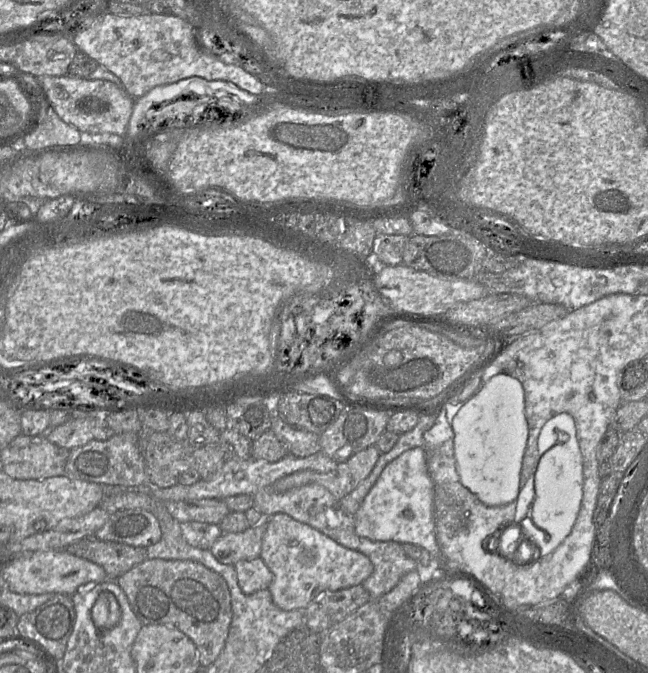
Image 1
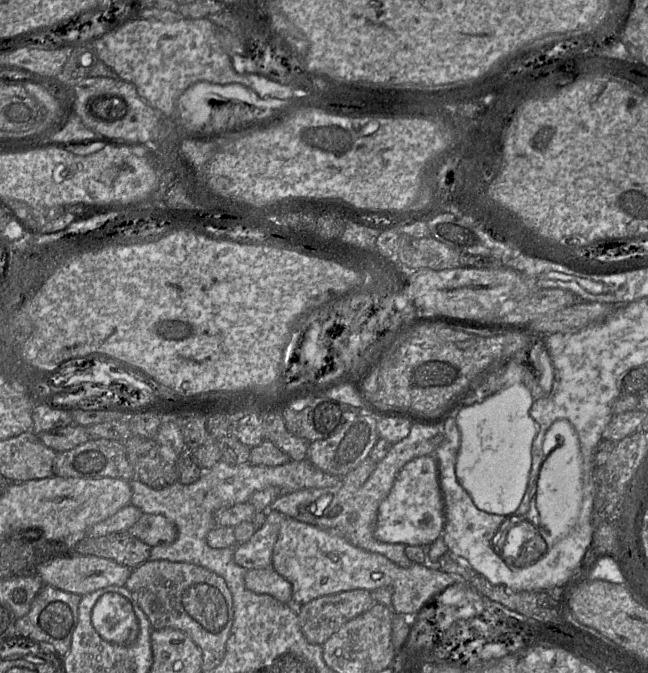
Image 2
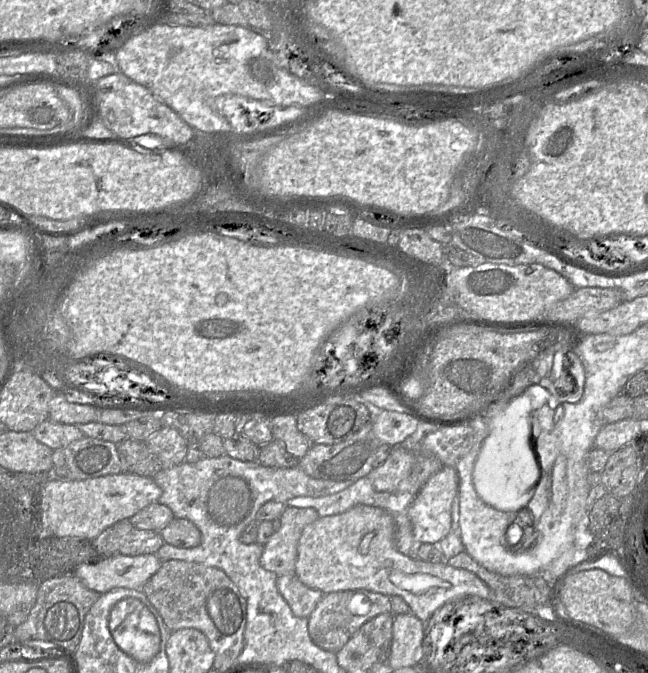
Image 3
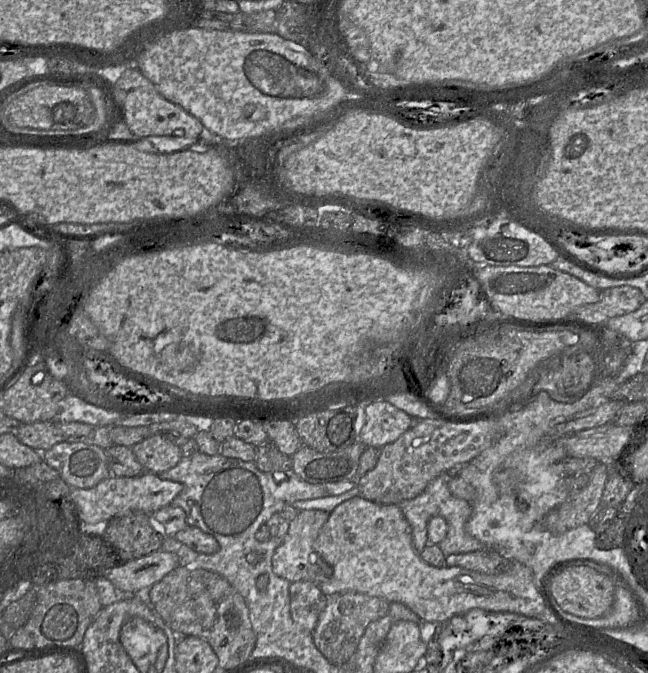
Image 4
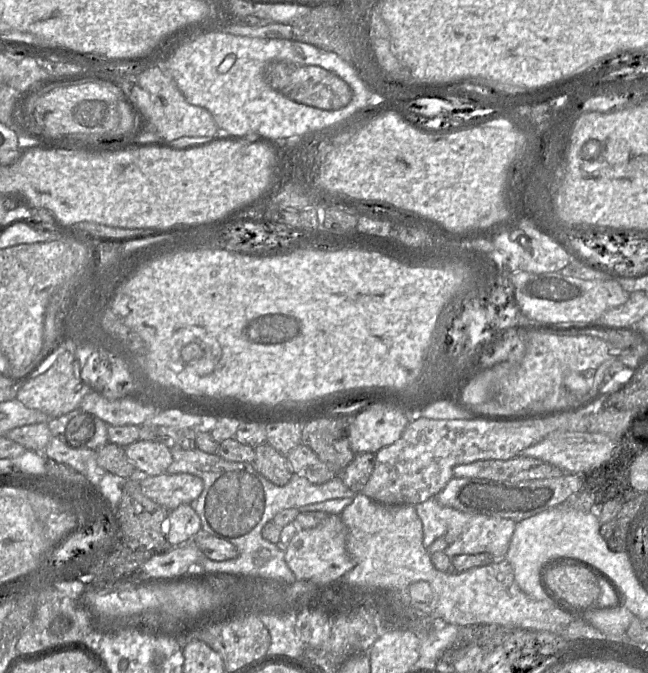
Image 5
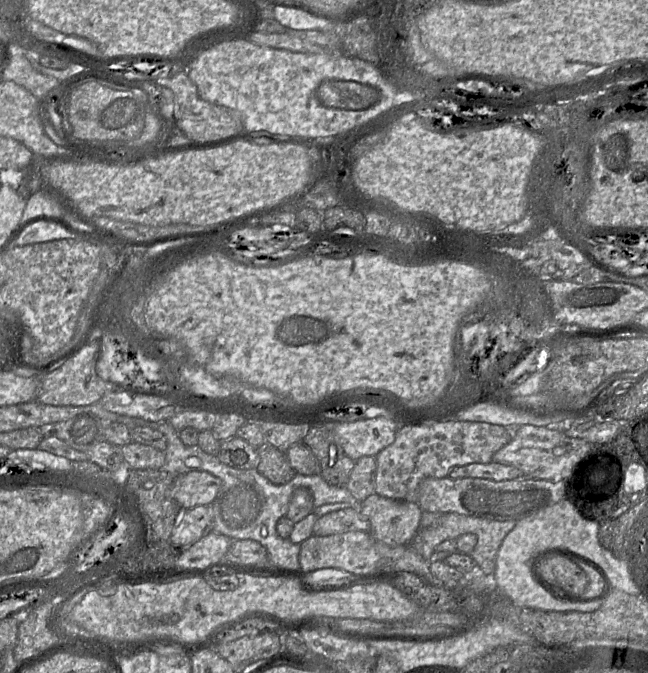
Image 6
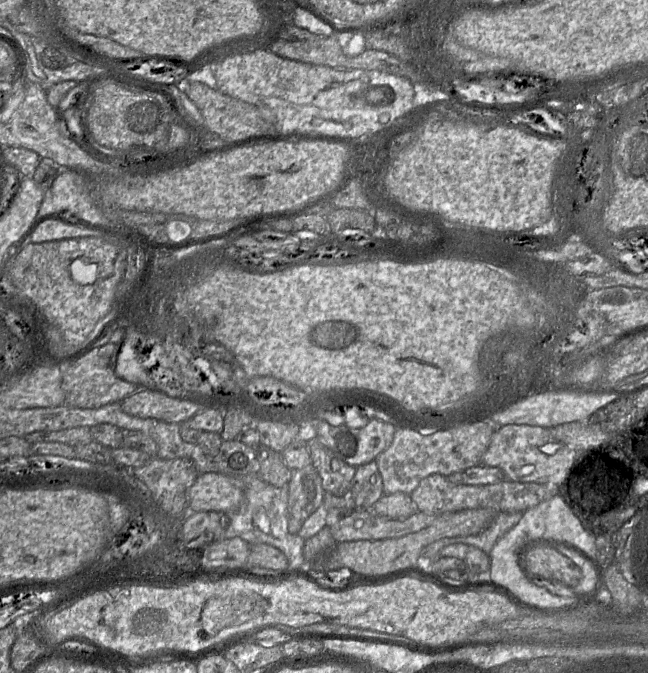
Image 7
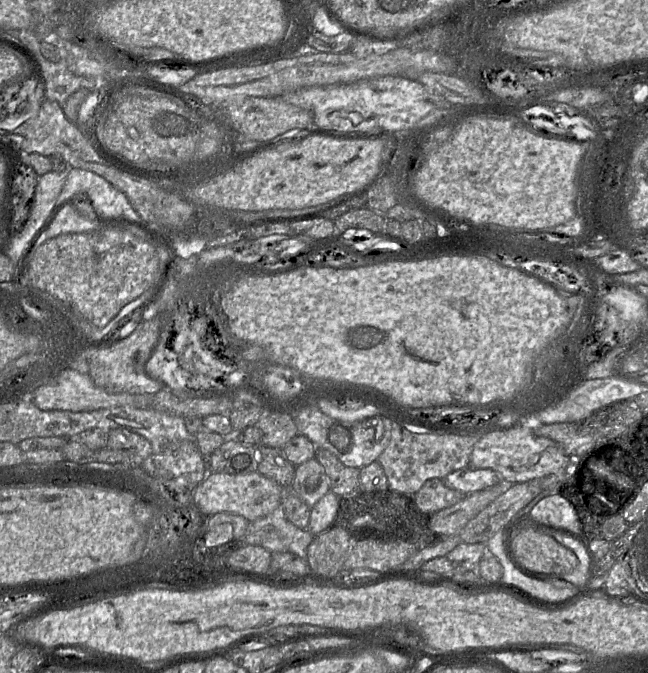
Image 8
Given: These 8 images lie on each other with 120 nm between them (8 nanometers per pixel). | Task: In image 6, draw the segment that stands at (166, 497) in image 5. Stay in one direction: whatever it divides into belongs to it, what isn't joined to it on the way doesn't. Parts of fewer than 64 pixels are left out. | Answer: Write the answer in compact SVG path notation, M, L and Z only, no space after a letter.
M191 471L174 478L171 498L183 509L210 505L221 489L221 480L206 471Z

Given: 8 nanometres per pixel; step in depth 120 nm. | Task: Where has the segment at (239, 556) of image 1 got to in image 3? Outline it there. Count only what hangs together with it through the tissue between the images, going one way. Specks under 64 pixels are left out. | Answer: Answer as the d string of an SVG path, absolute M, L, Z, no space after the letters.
M286 506L281 515L281 527L264 545L260 564L278 576L294 575L297 547L304 528L319 518L314 508Z

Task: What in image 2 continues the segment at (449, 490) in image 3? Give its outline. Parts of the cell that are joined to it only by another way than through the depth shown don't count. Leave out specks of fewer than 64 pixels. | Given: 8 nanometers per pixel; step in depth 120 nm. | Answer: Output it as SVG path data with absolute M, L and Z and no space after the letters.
M430 455L417 457L400 470L388 496L381 502L374 537L383 543L428 547L442 536L444 524L437 460Z

